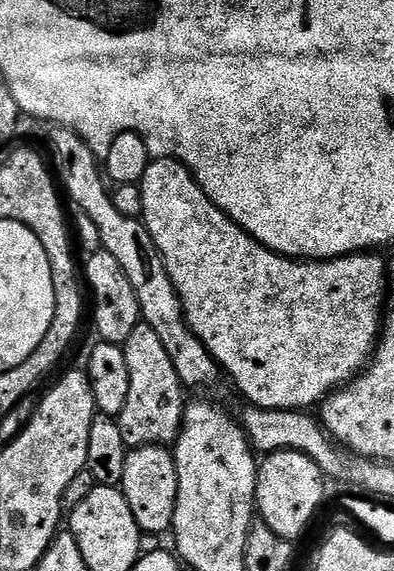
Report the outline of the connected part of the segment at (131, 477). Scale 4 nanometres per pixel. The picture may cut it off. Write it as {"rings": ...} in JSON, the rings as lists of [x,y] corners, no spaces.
{"rings":[[[137,446],[126,456],[126,472],[122,484],[126,500],[134,512],[134,520],[145,534],[167,535],[172,529],[174,504],[178,500],[178,472],[171,449],[163,446]]]}

